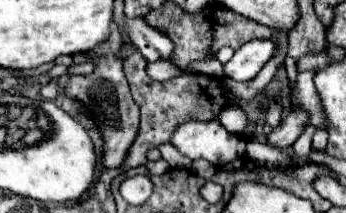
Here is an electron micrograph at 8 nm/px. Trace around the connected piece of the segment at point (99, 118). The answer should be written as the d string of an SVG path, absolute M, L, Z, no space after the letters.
M112 22L110 36L106 42L94 46L94 50L78 52L72 56L74 64L84 64L90 60L94 64L94 72L88 76L70 76L66 82L66 88L64 88L64 94L68 98L74 98L74 100L84 104L88 118L92 118L96 128L100 130L102 140L104 140L102 164L106 168L118 168L122 164L130 144L136 138L138 124L140 124L140 112L138 112L138 106L134 104L134 100L130 96L130 88L128 88L126 76L122 70L122 60L118 56L120 48L122 48L122 34L120 34L118 26Z

